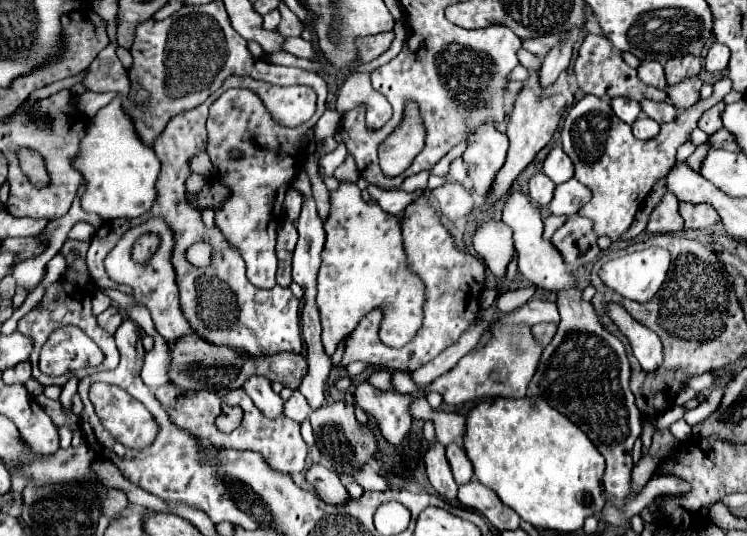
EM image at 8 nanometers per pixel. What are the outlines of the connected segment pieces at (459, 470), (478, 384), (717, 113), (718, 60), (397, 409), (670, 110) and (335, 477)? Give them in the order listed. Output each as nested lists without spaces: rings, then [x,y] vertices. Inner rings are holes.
[[[449,444],[445,448],[445,452],[447,452],[447,460],[449,460],[451,468],[453,468],[453,476],[457,478],[457,484],[471,482],[471,478],[473,478],[473,466],[471,466],[465,450],[461,446],[457,446],[457,444]]]
[[[497,326],[479,342],[475,350],[471,350],[465,358],[457,362],[447,374],[433,380],[433,384],[425,386],[425,395],[439,392],[445,404],[467,404],[479,402],[485,398],[523,398],[527,392],[527,384],[531,382],[543,348],[535,342],[529,326]]]
[[[719,102],[715,104],[711,110],[707,110],[701,120],[699,120],[699,128],[705,132],[705,134],[715,134],[717,130],[721,130],[721,114],[725,110],[725,102]]]
[[[715,42],[715,44],[709,48],[709,54],[707,54],[707,58],[705,58],[705,68],[707,68],[709,72],[721,72],[721,70],[727,68],[729,56],[731,56],[729,48]]]
[[[359,382],[355,386],[355,402],[377,420],[381,434],[391,444],[399,444],[411,430],[413,418],[411,418],[407,406],[417,396],[423,396],[423,394],[415,392],[415,394],[405,394],[405,396],[397,394],[395,396],[393,392],[383,392],[383,390],[371,386],[369,382]]]
[[[643,100],[641,102],[641,110],[653,118],[655,122],[659,124],[667,124],[667,122],[673,122],[677,118],[677,110],[673,104],[667,104],[667,102],[655,102],[655,100]]]
[[[313,464],[307,472],[307,480],[313,482],[319,488],[319,496],[323,502],[333,504],[333,506],[343,506],[345,502],[351,500],[351,496],[347,494],[347,488],[341,484],[339,474],[321,466],[321,464]]]

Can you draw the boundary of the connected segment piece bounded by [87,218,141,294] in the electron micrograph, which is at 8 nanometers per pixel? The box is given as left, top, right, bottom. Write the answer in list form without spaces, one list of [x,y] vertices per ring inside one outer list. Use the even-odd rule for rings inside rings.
[[[139,218],[109,220],[109,222],[103,222],[103,226],[93,234],[91,246],[89,246],[89,252],[87,252],[87,266],[89,266],[89,272],[91,272],[93,282],[95,282],[99,288],[115,288],[115,290],[121,290],[121,292],[127,294],[127,288],[129,288],[129,286],[115,284],[115,282],[105,274],[103,260],[105,260],[105,254],[109,254],[109,250],[119,242],[119,236],[121,236],[125,230],[129,230],[131,226],[135,226],[135,224],[141,224],[141,220],[139,220]]]

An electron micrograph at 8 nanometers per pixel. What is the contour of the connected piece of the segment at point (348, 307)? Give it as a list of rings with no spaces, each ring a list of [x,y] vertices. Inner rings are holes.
[[[341,182],[337,192],[331,192],[331,214],[325,220],[325,248],[321,252],[321,268],[317,274],[317,310],[323,326],[323,346],[331,356],[345,336],[349,336],[359,320],[367,316],[373,308],[383,308],[383,324],[381,324],[381,340],[391,348],[405,346],[421,326],[423,320],[423,302],[425,302],[425,286],[423,282],[407,268],[407,256],[401,246],[401,226],[395,216],[381,210],[381,206],[369,206],[361,198],[361,190],[357,184]]]

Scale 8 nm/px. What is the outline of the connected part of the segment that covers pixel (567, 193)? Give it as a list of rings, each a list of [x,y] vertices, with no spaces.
[[[575,178],[563,182],[557,186],[555,190],[555,196],[549,204],[549,210],[551,214],[563,214],[563,216],[571,216],[571,214],[577,214],[577,210],[589,202],[591,194],[589,194],[589,188],[583,186],[581,182],[577,182]]]

